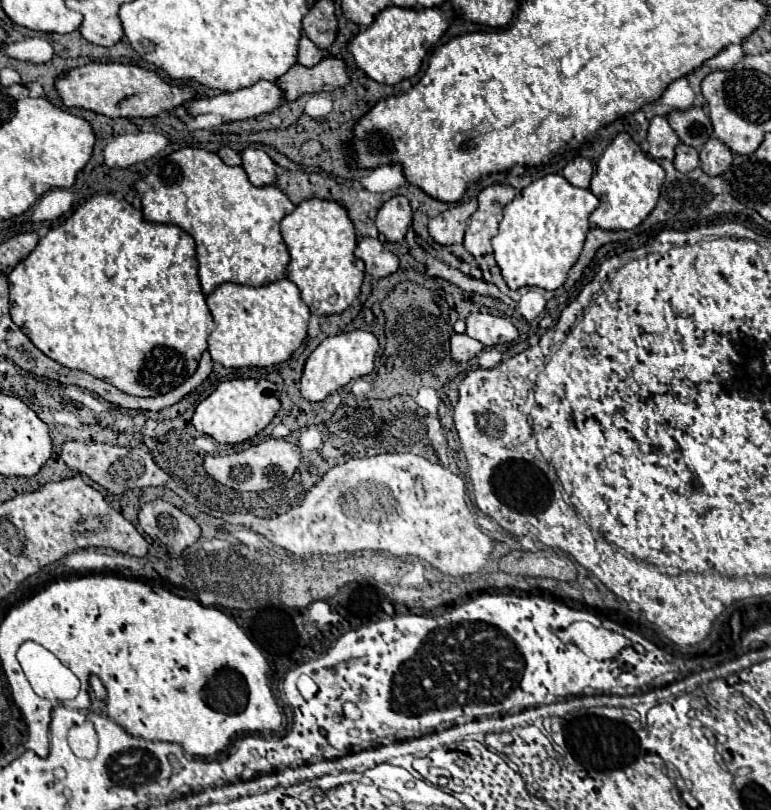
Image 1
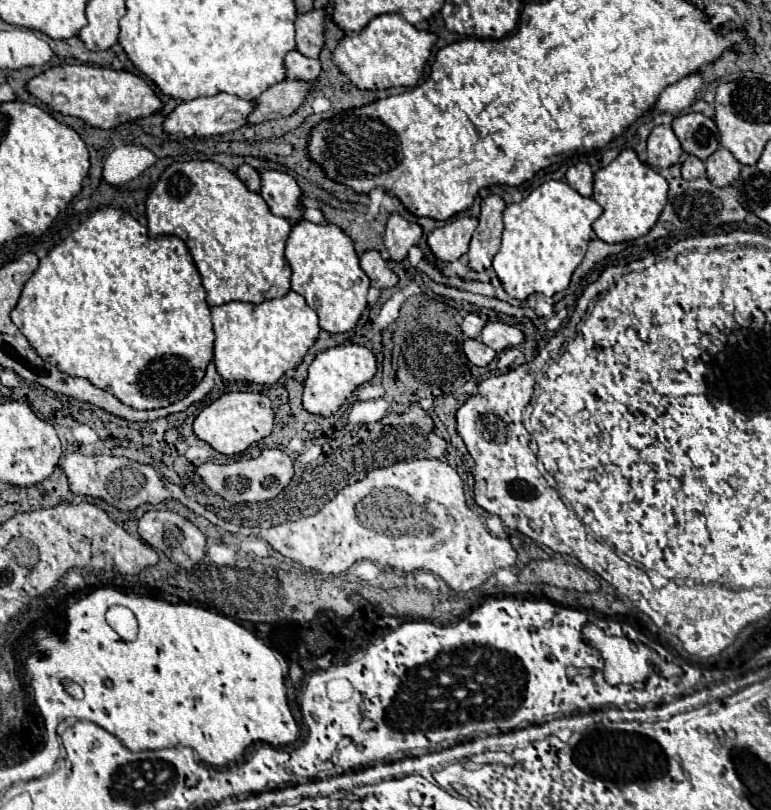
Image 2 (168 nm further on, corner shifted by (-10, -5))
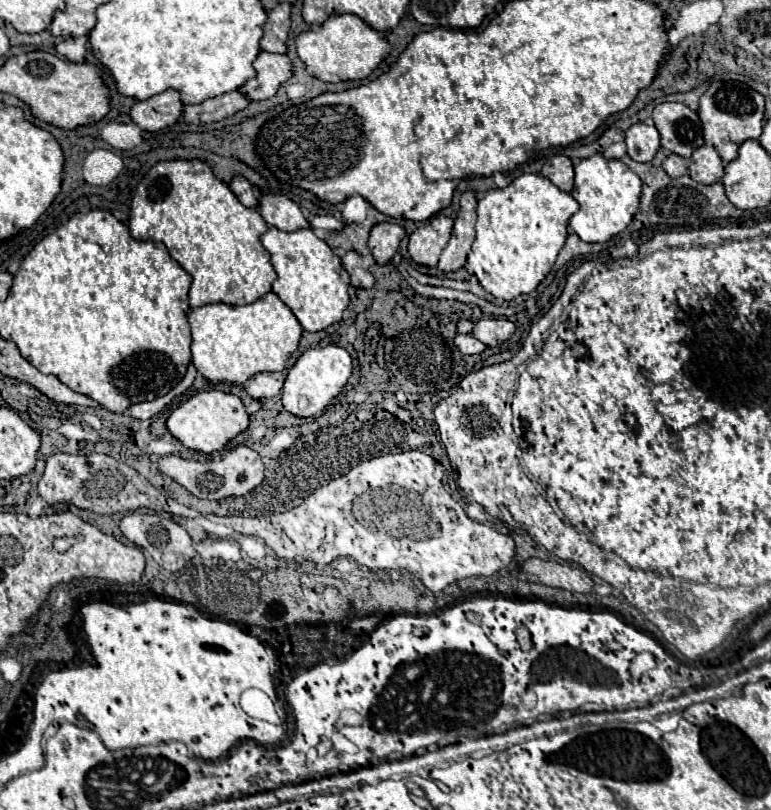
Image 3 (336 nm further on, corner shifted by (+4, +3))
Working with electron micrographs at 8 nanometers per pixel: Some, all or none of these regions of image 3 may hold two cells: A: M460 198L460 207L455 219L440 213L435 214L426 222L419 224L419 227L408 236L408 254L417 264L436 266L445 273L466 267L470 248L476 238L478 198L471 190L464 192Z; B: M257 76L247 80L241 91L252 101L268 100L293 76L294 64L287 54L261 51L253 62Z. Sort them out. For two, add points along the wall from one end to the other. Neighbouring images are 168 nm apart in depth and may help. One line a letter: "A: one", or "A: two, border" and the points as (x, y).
A: two, border (454, 219), (451, 235), (438, 257), (437, 266)
B: one

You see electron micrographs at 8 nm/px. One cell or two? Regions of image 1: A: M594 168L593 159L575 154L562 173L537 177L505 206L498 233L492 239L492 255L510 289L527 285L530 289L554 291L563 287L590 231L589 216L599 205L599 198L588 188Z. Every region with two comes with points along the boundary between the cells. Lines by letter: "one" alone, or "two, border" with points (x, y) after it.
A: two, border (560, 173), (575, 186), (588, 188)

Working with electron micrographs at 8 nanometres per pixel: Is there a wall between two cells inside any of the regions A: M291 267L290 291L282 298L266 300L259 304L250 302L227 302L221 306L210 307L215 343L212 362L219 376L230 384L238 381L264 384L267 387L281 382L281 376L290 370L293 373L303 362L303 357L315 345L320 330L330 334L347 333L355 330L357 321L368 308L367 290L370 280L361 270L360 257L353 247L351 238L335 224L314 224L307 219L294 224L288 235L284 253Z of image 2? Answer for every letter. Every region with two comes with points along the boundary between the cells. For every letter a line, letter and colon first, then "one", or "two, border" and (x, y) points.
A: two, border (290, 290), (296, 291), (314, 311), (318, 326), (321, 329)

